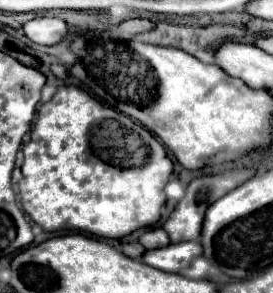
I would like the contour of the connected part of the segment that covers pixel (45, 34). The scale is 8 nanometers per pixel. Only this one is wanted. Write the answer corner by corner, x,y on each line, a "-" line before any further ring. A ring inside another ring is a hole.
37,17
37,19
27,21
23,25
23,33
33,43
55,45
65,37
67,25
61,19
55,19
55,17

